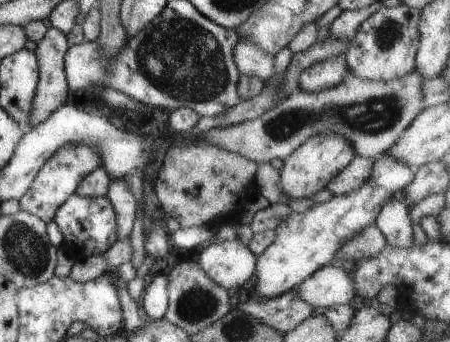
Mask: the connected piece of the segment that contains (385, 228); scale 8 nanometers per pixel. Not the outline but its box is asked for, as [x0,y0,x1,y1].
[375,199,413,248]

